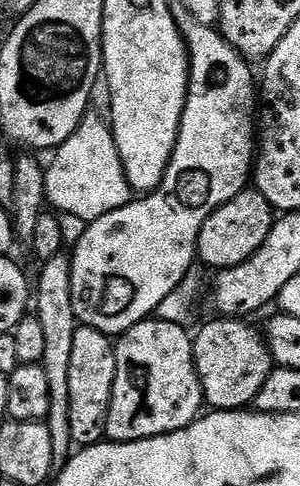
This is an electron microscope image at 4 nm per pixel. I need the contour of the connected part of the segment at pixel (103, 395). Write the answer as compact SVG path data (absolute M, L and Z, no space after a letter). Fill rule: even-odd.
M80 324L69 351L69 399L66 402L67 413L71 416L67 421L67 433L75 447L97 445L104 440L114 378L115 347L112 338L93 327Z

